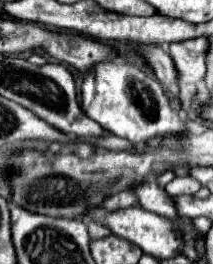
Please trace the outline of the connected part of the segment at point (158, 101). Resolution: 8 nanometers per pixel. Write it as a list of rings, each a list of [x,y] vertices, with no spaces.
[[[125,58],[97,62],[83,74],[81,108],[103,130],[137,146],[143,146],[157,136],[185,132],[183,118],[169,106],[169,98],[163,94],[159,82]]]

